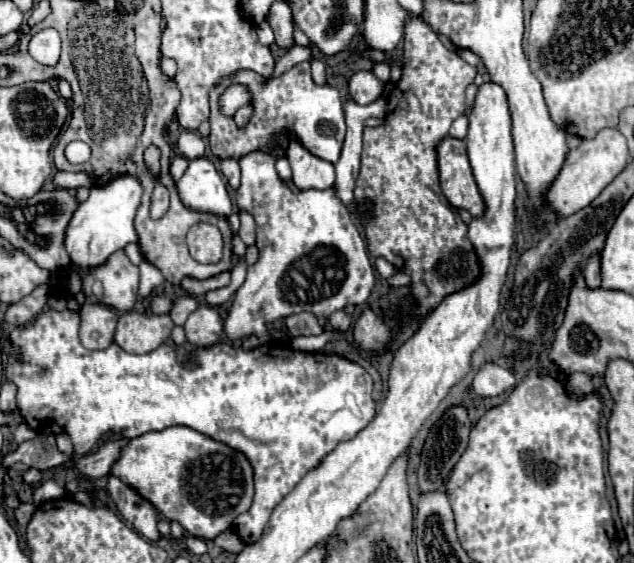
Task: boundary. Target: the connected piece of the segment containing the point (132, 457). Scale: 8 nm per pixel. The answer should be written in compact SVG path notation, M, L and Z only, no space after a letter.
M184 425L144 433L132 439L122 449L122 455L110 473L120 477L124 483L132 485L134 489L138 489L140 495L148 499L160 513L164 513L170 521L178 521L190 535L200 539L214 539L218 533L232 527L234 519L250 509L254 497L254 479L252 479L254 471L248 457L228 447L226 443L220 443Z

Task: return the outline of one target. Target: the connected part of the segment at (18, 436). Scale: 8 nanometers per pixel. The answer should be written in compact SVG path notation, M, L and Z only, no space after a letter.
M20 423L20 425L14 429L14 439L16 439L16 443L24 443L24 441L34 439L34 437L36 437L36 433L34 433L26 423Z

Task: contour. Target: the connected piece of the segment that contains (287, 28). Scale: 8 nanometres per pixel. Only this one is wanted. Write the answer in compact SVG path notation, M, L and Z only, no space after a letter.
M274 1L274 5L270 5L268 23L276 35L276 45L284 51L292 49L294 47L294 17L286 1Z

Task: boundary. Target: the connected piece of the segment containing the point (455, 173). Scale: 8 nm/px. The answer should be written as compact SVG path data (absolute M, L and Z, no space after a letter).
M442 139L438 145L438 169L440 187L450 205L456 209L466 209L474 217L482 217L486 205L474 181L466 155L466 143L462 139Z

